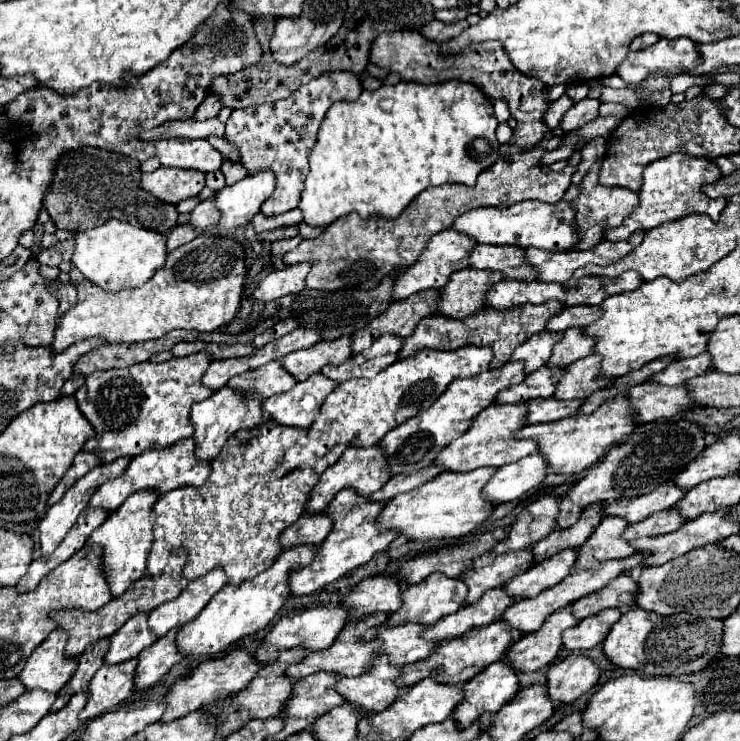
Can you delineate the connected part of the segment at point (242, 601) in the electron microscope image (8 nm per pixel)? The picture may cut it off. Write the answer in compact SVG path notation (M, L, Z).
M302 546L302 548L290 548L284 550L274 564L258 574L252 580L246 580L242 586L232 588L224 586L210 604L186 626L180 628L176 636L176 646L184 658L216 658L218 654L226 652L226 648L250 634L256 634L260 628L264 628L276 612L282 608L282 604L288 600L288 576L296 568L304 568L314 558L316 546Z

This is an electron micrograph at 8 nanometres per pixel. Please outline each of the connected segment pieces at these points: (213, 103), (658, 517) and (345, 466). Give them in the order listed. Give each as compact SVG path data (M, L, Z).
M206 98L198 108L196 108L196 114L192 116L192 120L208 120L208 118L214 118L218 112L220 112L220 102L214 98L214 100L210 100L210 98Z
M670 508L670 510L664 510L664 512L652 514L638 524L628 526L622 536L626 540L636 540L636 538L642 538L642 536L660 536L660 534L668 534L668 532L682 528L682 524L686 524L686 518L680 512Z
M370 446L370 448L346 448L344 454L340 456L340 460L336 464L332 464L320 476L318 484L312 488L310 498L306 502L306 512L308 514L324 512L324 508L330 504L330 500L344 488L352 488L354 492L358 492L358 496L370 496L372 492L380 490L388 480L390 480L390 472L388 472L388 464L386 464L380 448L376 448L376 446Z

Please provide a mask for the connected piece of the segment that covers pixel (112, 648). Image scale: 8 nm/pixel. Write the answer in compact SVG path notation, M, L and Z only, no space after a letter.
M136 614L136 616L132 616L116 634L110 636L110 646L108 646L106 654L104 654L104 664L112 666L112 664L120 664L120 662L132 660L132 658L136 658L144 648L148 648L150 644L154 644L154 642L158 640L158 638L150 632L146 620L148 620L148 614Z

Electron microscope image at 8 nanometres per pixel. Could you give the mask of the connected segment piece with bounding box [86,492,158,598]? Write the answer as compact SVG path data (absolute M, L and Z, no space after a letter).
M136 492L118 508L118 512L112 512L102 526L98 526L92 536L88 538L86 546L100 546L102 548L102 572L108 580L110 592L114 598L118 598L130 584L140 580L146 572L146 558L150 552L152 542L152 522L150 522L150 510L156 504L158 494L154 492Z

